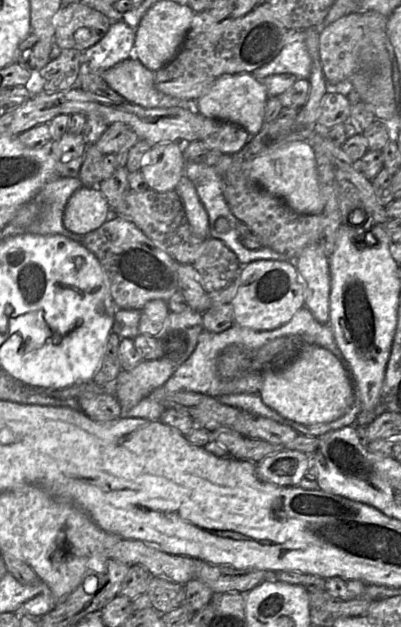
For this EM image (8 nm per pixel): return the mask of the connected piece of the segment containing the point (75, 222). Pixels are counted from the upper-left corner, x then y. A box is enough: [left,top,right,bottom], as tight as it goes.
[63,186,112,235]

